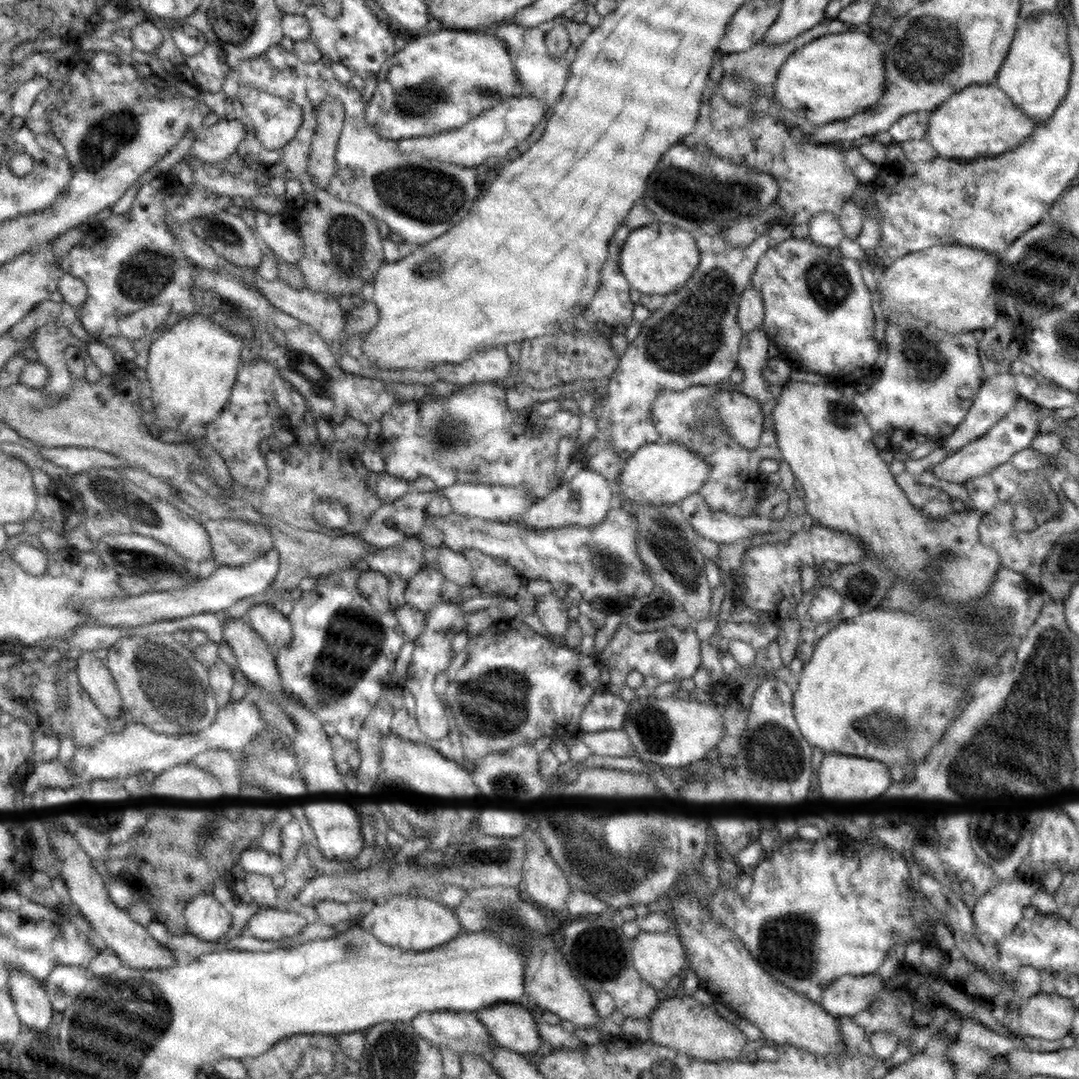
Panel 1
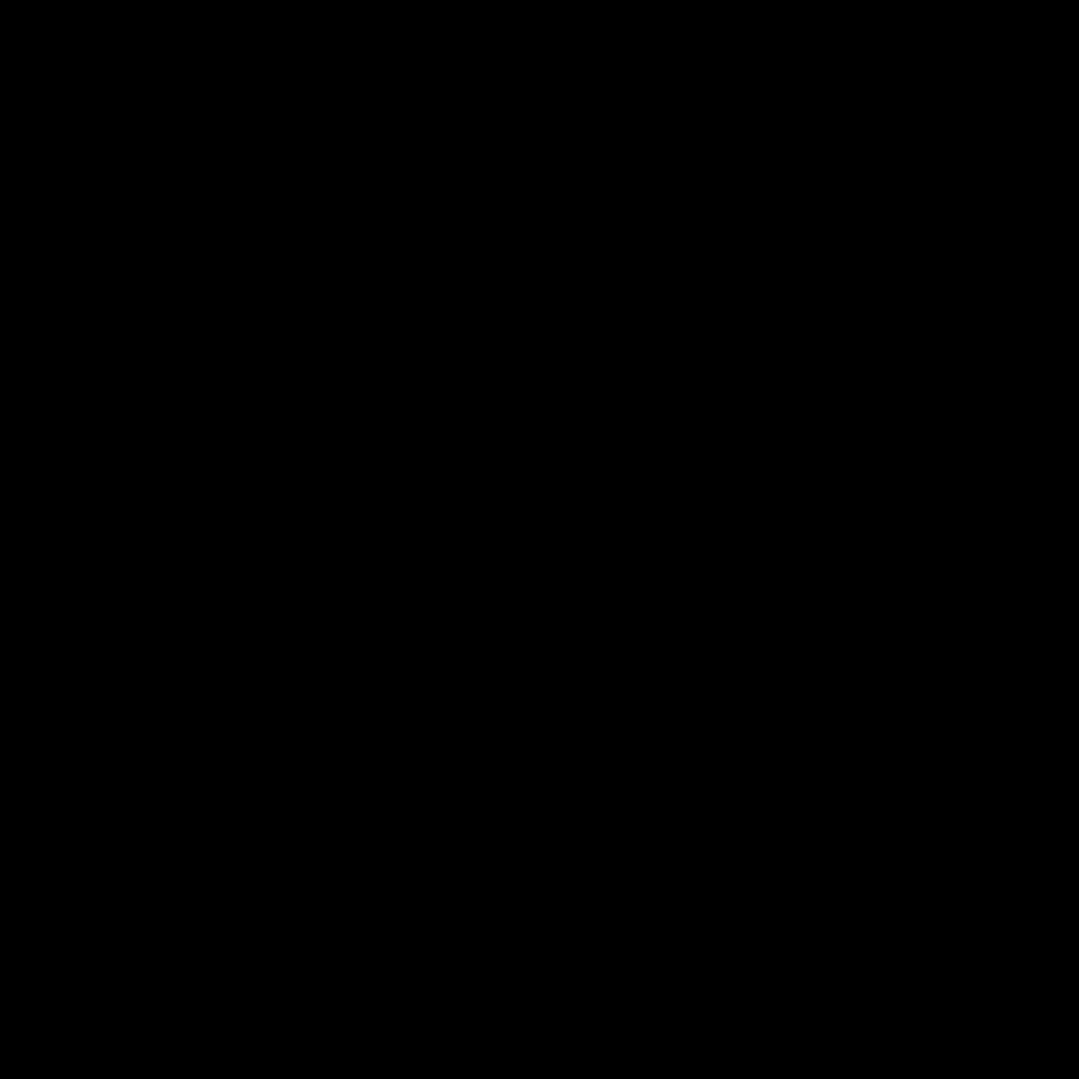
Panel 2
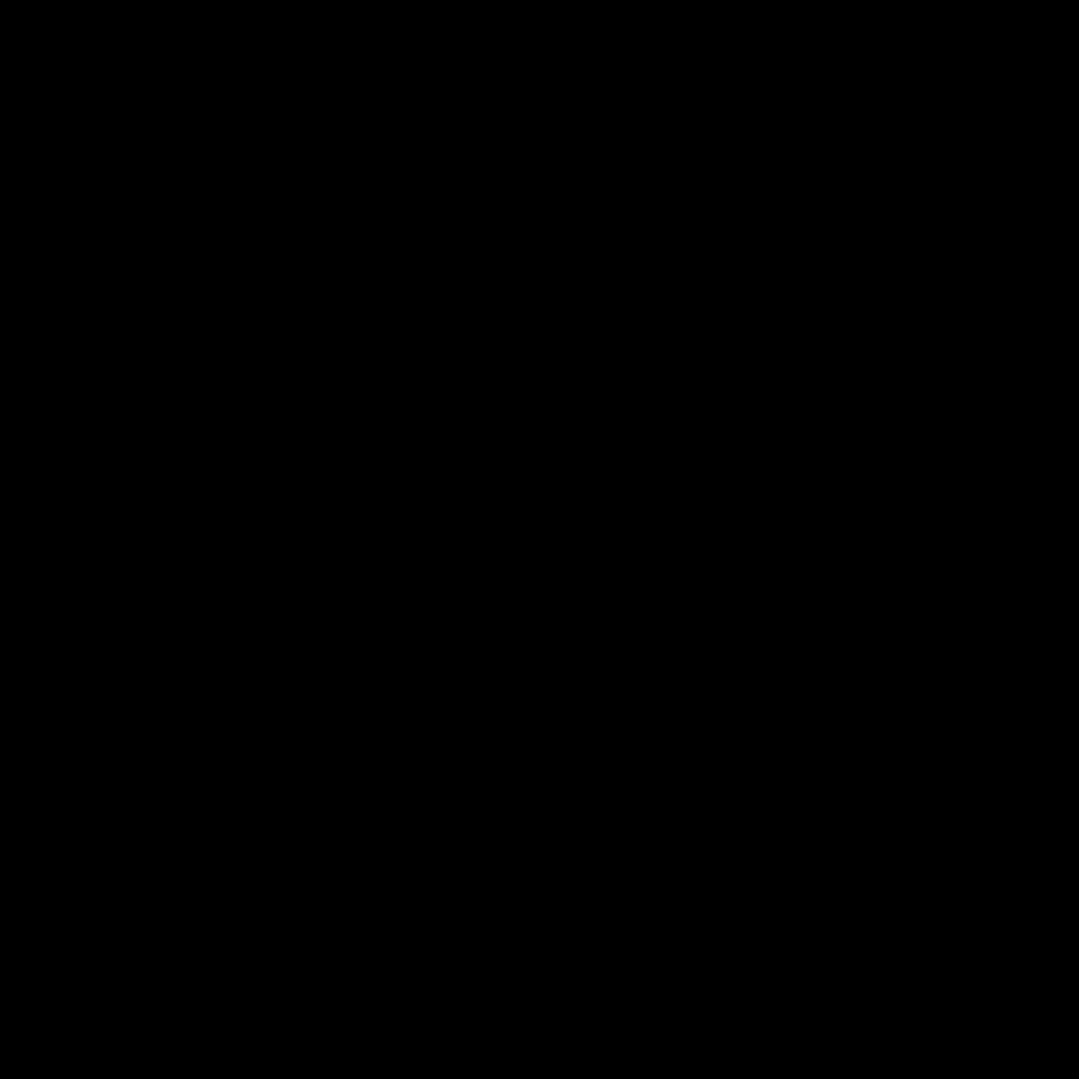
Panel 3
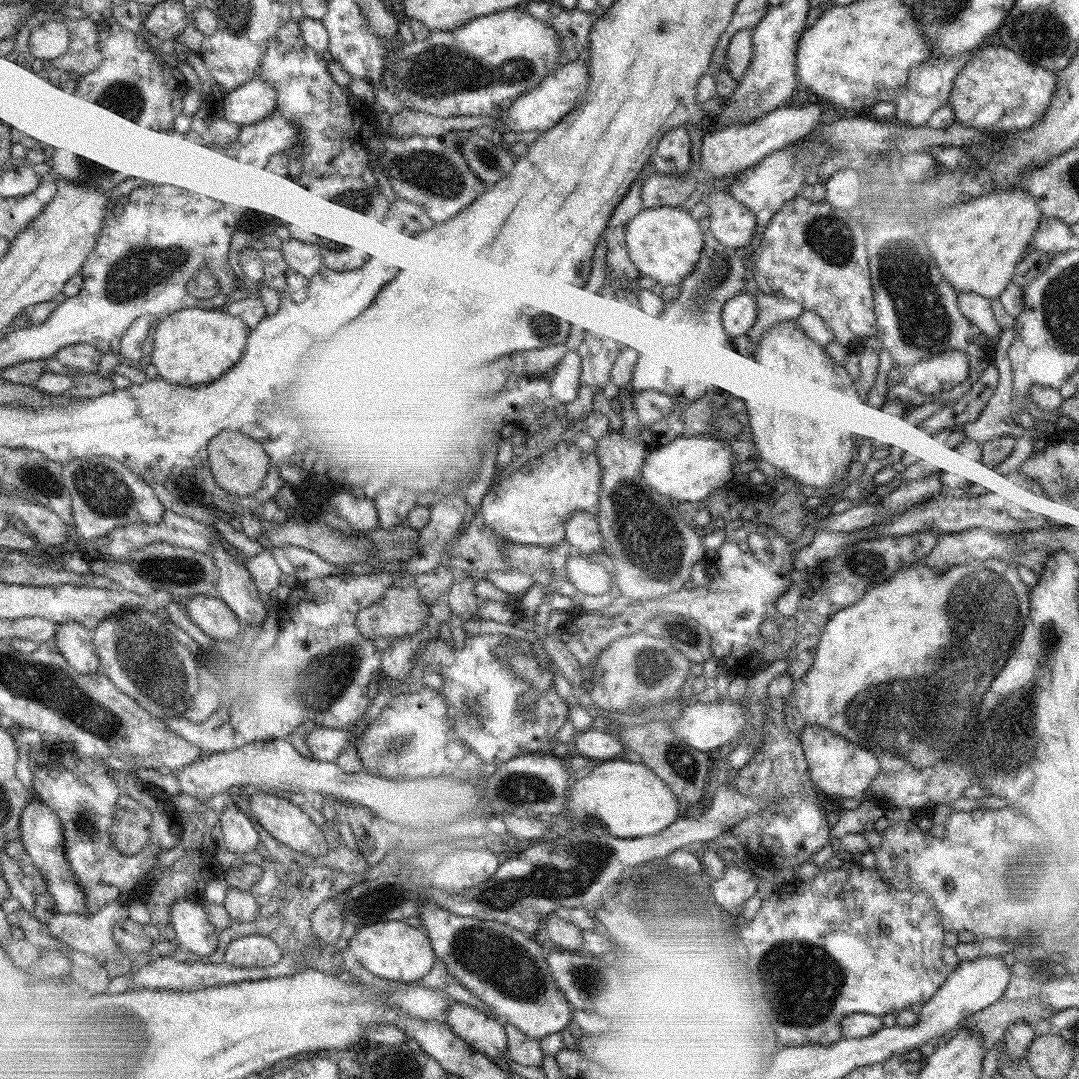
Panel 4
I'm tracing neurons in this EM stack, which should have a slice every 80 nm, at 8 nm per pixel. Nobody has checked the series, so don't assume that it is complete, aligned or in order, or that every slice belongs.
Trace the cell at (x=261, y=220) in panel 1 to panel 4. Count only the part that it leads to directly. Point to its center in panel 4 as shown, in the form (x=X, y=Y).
(x=306, y=259)

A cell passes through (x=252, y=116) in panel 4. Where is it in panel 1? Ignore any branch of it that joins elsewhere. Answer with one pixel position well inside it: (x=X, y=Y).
(x=218, y=142)

